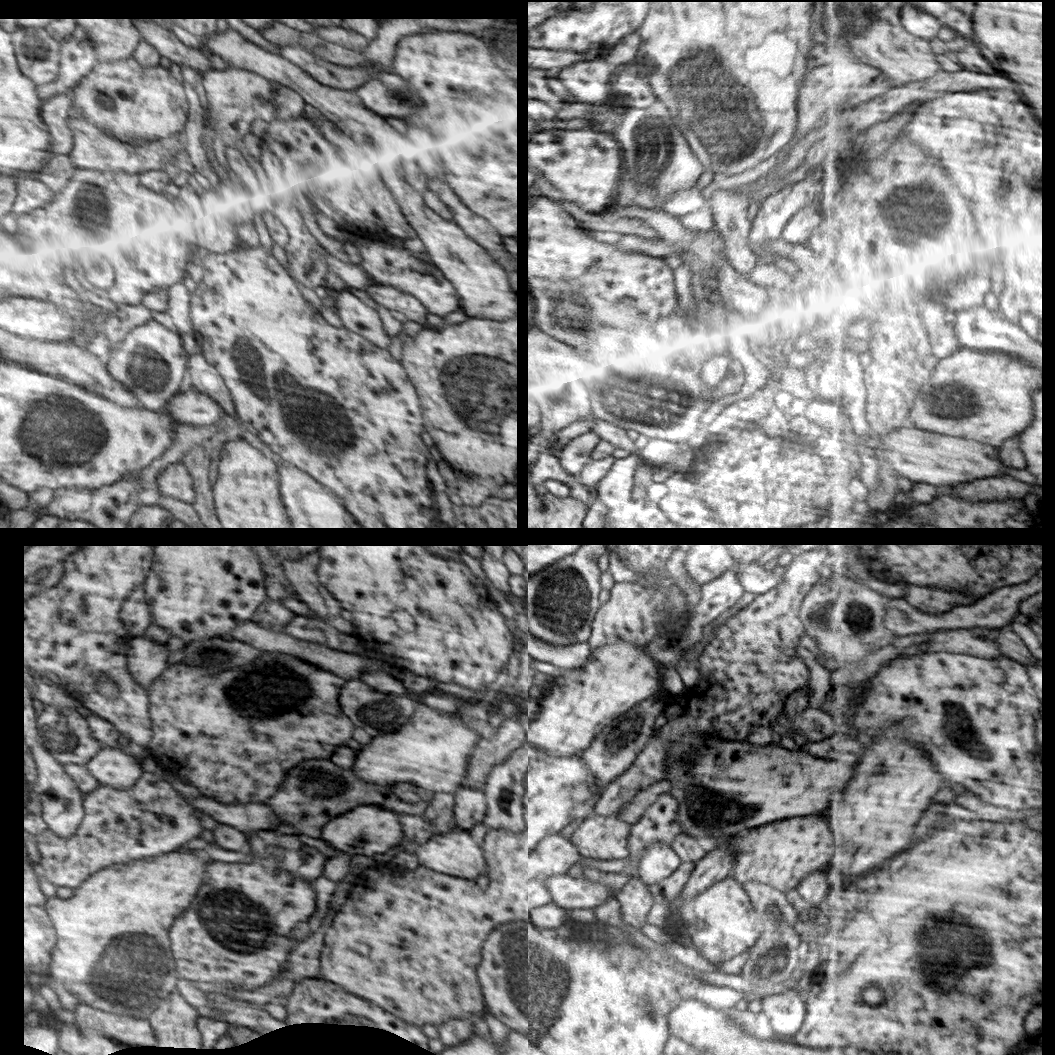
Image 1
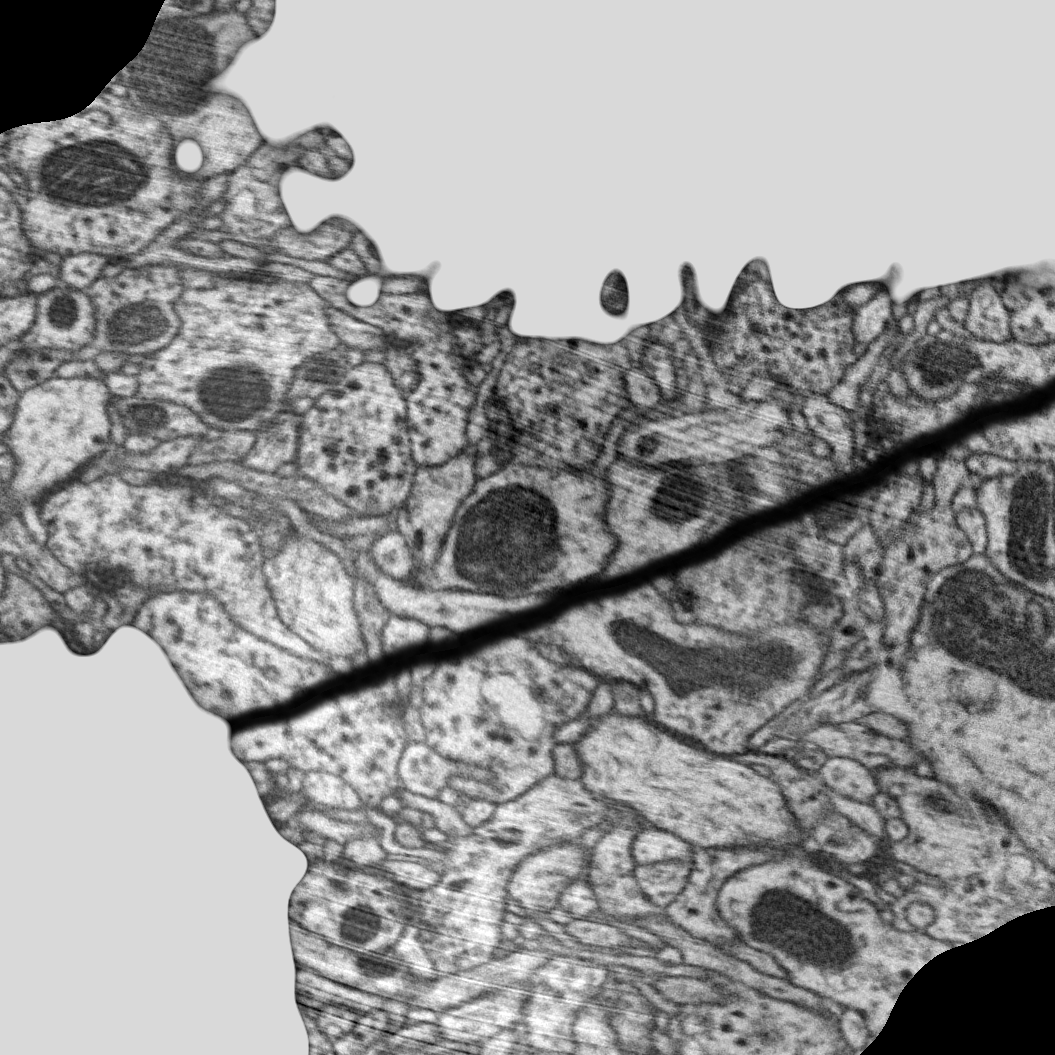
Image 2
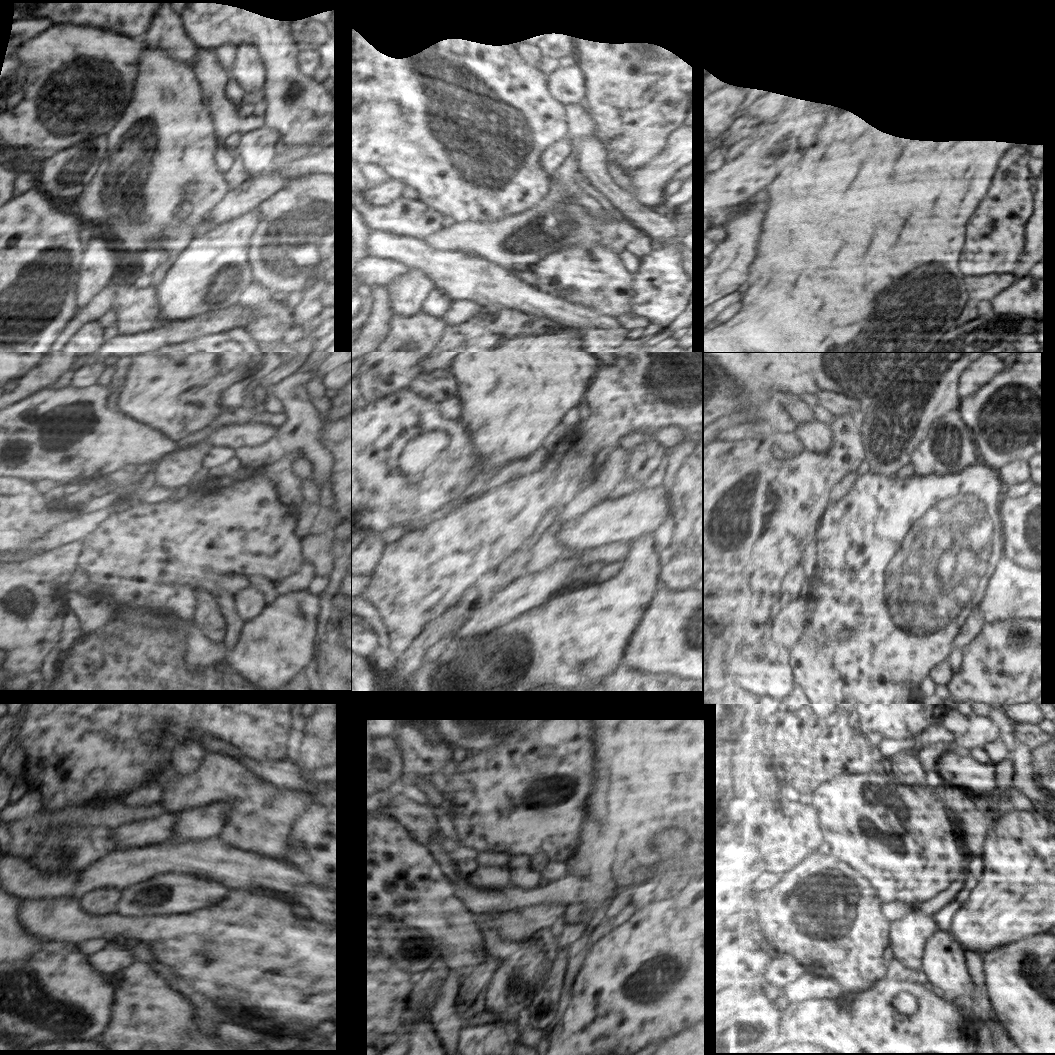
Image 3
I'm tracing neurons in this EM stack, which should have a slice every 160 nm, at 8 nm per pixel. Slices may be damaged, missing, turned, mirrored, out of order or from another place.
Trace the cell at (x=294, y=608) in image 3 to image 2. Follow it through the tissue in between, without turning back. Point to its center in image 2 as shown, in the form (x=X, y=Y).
(x=312, y=594)

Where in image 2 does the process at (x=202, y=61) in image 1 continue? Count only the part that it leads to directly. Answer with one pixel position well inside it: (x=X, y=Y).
(x=590, y=933)

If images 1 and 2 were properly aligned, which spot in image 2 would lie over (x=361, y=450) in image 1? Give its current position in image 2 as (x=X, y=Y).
(x=224, y=690)

